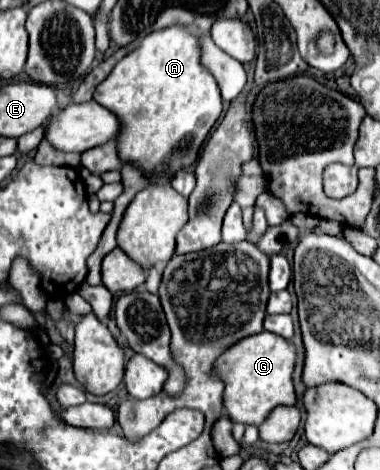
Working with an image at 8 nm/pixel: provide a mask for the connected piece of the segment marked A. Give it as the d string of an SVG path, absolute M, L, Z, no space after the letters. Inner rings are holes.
M171 25L147 35L139 47L131 49L113 67L109 77L99 83L93 99L119 115L123 125L117 141L119 155L123 161L133 161L137 167L141 167L151 177L151 183L167 183L179 169L189 167L197 159L203 141L223 109L217 81L201 63L201 35L185 25Z

